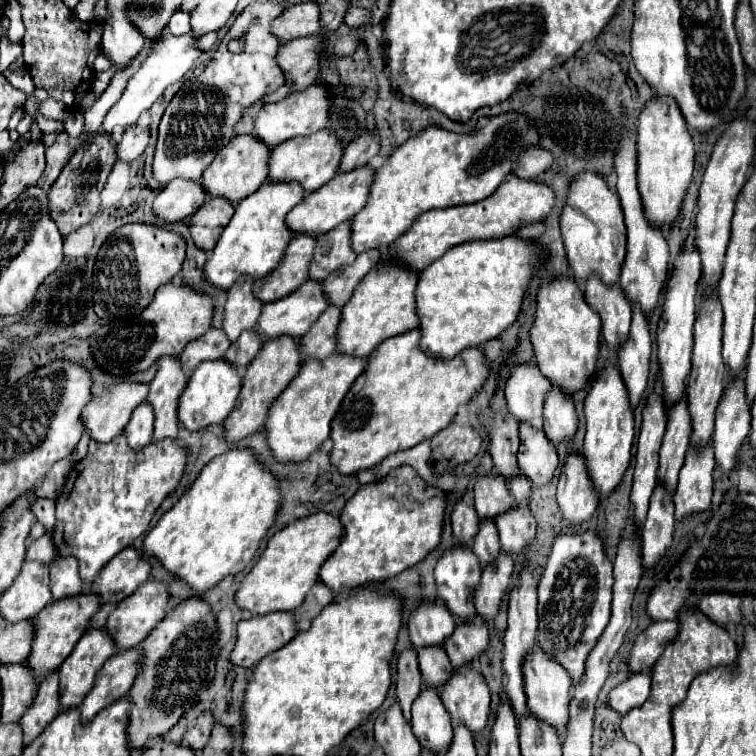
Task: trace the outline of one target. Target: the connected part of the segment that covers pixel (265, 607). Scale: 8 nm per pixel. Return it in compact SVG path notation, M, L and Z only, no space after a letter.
M314 513L306 519L294 521L280 529L264 549L258 563L244 577L236 603L252 615L266 615L272 611L294 611L302 605L306 593L316 585L322 563L338 549L344 525L330 513Z

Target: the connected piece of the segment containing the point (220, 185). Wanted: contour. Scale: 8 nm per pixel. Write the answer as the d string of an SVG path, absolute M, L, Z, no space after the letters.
M236 135L232 141L220 149L212 165L202 175L204 189L214 197L228 197L230 201L240 201L254 193L268 177L268 161L272 149L254 135Z

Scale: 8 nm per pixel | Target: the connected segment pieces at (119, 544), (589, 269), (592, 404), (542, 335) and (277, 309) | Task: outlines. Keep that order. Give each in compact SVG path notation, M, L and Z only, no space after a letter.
M124 433L108 443L90 441L86 457L74 465L64 491L56 499L54 531L58 555L78 557L84 583L90 585L116 553L148 531L160 503L178 487L188 457L190 451L176 439L152 443L140 451L128 447Z
M580 173L580 177L572 181L568 201L560 217L560 229L568 263L578 283L584 283L592 275L596 275L606 287L612 287L620 281L622 263L628 251L622 205L618 195L598 173Z
M606 367L596 377L584 401L584 413L586 413L586 439L584 439L586 469L598 499L606 499L620 485L628 469L634 441L634 413L628 403L628 391L616 367Z
M552 279L542 285L536 297L536 319L530 329L536 363L542 375L564 395L574 395L586 387L588 379L596 373L600 353L600 317L588 307L578 287L574 279Z
M308 279L304 285L300 285L300 289L292 291L290 295L276 299L272 303L266 303L262 309L262 315L258 319L258 333L262 337L278 337L278 335L292 335L292 337L302 337L304 333L308 333L308 329L312 327L312 323L328 309L328 297L324 291L322 281L312 281Z

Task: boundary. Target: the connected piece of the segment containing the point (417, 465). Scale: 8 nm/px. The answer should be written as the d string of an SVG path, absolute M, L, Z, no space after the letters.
M422 441L422 443L418 443L416 447L412 447L412 449L408 449L408 451L404 451L404 453L396 453L396 455L392 455L392 457L386 457L382 463L380 463L380 469L378 469L378 475L376 475L376 479L380 479L386 471L390 473L394 467L398 467L398 465L412 465L428 483L436 483L438 481L438 477L436 475L432 475L432 469L428 467L428 459L430 459L430 455L432 455L432 443L430 441Z

